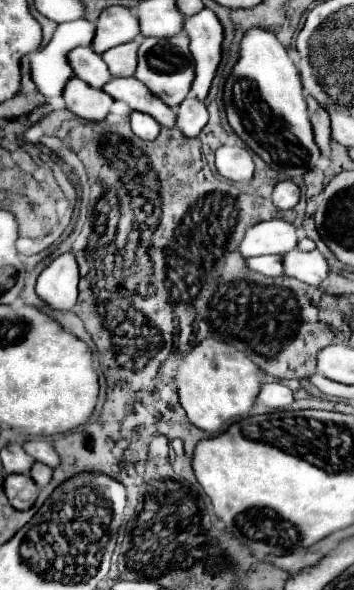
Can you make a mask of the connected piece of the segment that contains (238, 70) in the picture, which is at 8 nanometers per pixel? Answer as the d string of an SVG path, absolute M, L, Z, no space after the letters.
M251 27L243 33L239 59L223 87L223 103L233 131L271 169L297 177L315 167L321 153L313 141L299 71L269 29Z

